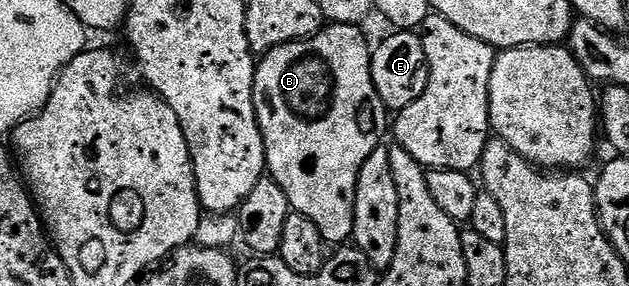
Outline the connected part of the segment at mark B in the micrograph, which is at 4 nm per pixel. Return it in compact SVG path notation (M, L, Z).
M329 23L322 27L318 33L312 33L310 37L300 37L298 41L283 43L264 53L256 62L257 70L253 80L253 106L257 112L259 131L263 135L263 143L265 144L265 168L268 176L272 177L275 183L279 183L279 187L283 187L283 195L287 195L290 210L311 219L311 223L315 223L315 227L319 227L319 235L322 239L333 247L344 246L353 236L355 195L359 183L359 171L363 167L363 163L367 163L367 155L371 155L371 151L382 148L384 141L381 140L387 137L391 129L390 110L385 108L383 99L379 99L379 91L375 91L375 83L371 75L371 67L373 66L371 44L369 45L368 39L361 32L363 29L359 25Z

